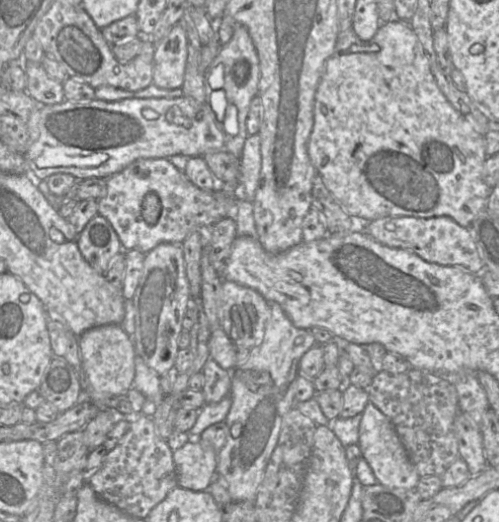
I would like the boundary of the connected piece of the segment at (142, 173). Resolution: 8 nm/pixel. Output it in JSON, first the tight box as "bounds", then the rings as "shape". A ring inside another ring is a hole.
{"bounds":[98,158,239,254],"shape":[[[167,158],[138,159],[106,178],[106,186],[106,195],[98,200],[98,214],[111,224],[124,251],[134,249],[143,254],[161,243],[182,244],[191,231],[209,229],[230,216],[239,201],[237,187],[217,185],[213,190],[202,190]],[[148,193],[156,194],[161,204],[159,219],[154,225],[146,223],[141,215],[142,201]]]}

